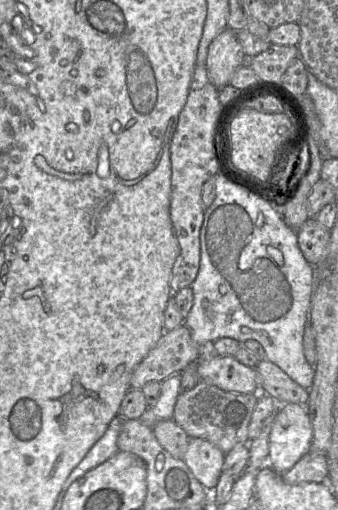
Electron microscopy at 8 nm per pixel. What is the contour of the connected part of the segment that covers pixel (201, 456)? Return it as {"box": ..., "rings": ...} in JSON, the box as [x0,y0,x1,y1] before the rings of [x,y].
{"box":[183,438,225,489],"rings":[[[190,438],[183,461],[205,489],[215,488],[223,470],[225,454],[201,438]]]}

